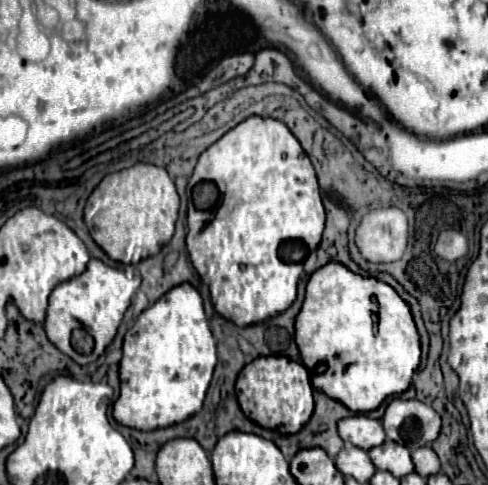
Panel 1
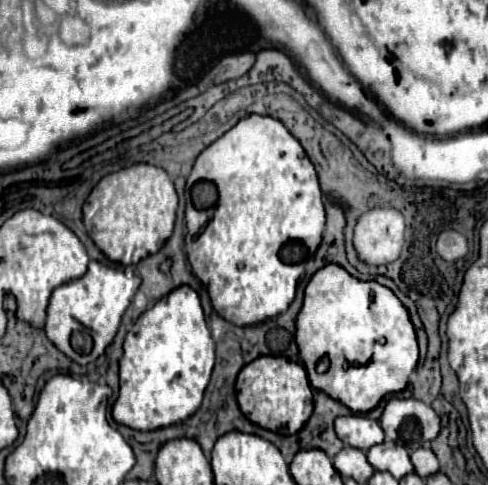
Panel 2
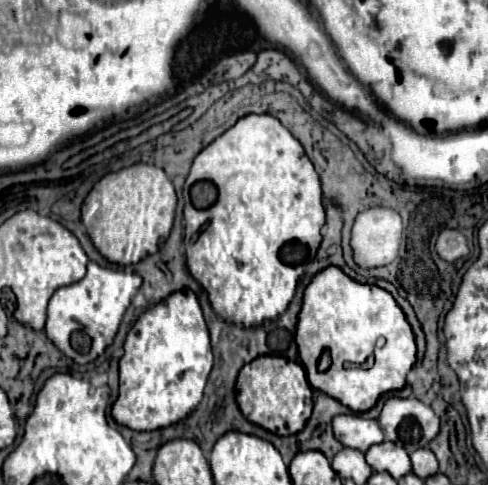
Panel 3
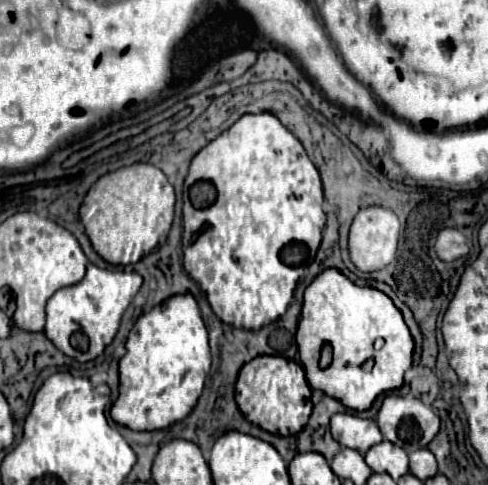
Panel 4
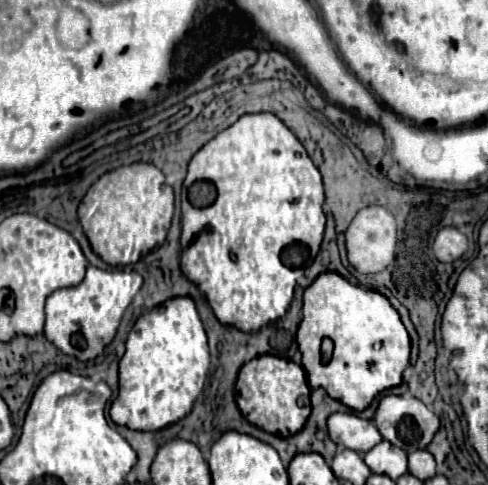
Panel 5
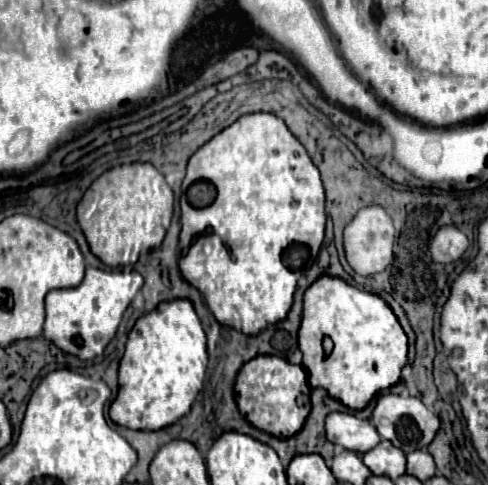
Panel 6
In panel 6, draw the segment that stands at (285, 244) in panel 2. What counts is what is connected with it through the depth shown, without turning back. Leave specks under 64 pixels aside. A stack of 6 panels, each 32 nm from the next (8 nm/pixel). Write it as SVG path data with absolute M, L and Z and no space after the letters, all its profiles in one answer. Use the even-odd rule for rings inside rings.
M258 112L258 114L244 114L240 116L232 126L224 128L222 132L218 132L212 140L208 140L188 162L188 174L184 178L184 184L190 184L190 182L196 182L196 180L208 180L216 186L218 190L218 196L214 200L212 206L208 208L202 208L198 214L194 212L190 218L182 218L182 232L180 232L180 244L182 244L182 258L180 258L180 270L182 270L182 276L202 292L202 296L206 298L206 304L210 306L212 314L216 316L216 320L224 326L230 326L230 328L236 328L248 336L252 334L258 334L262 328L266 328L268 324L274 324L274 322L280 322L286 318L290 306L292 306L292 296L294 296L294 290L296 290L296 282L298 278L304 274L304 270L314 262L318 250L320 250L320 244L324 240L324 224L326 224L326 212L324 212L324 188L322 188L322 180L320 180L320 172L318 168L312 164L306 148L296 140L296 136L286 128L286 124L274 116L274 114L266 114L266 112Z

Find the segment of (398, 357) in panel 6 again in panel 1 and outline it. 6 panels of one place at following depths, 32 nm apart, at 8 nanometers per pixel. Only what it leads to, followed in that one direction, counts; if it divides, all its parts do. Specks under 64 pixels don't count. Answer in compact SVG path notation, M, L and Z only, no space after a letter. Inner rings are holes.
M328 262L310 276L302 310L296 316L294 340L298 344L302 364L312 374L312 386L328 394L332 400L342 402L352 412L372 412L388 396L406 392L412 374L420 366L420 354L422 354L420 336L410 306L398 296L398 292L376 278L352 272L340 262ZM318 364L326 366L322 374L314 372Z

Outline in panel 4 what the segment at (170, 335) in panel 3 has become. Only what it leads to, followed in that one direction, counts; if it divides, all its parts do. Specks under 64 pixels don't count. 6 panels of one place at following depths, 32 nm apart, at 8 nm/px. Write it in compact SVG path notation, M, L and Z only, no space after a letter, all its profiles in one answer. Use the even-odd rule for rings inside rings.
M190 292L170 296L150 312L142 314L126 338L126 354L120 360L120 396L112 404L112 420L120 426L128 426L130 430L162 430L174 422L184 420L204 390L210 366L212 354L208 346L208 330L204 326L196 298Z

